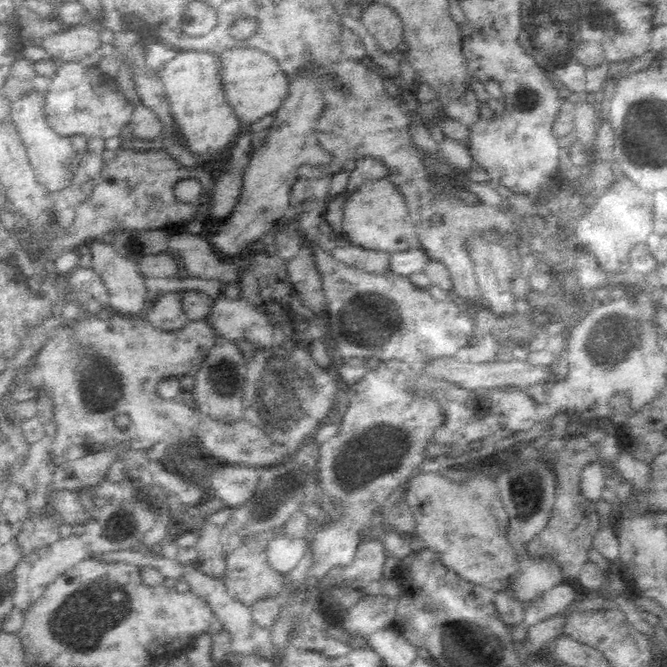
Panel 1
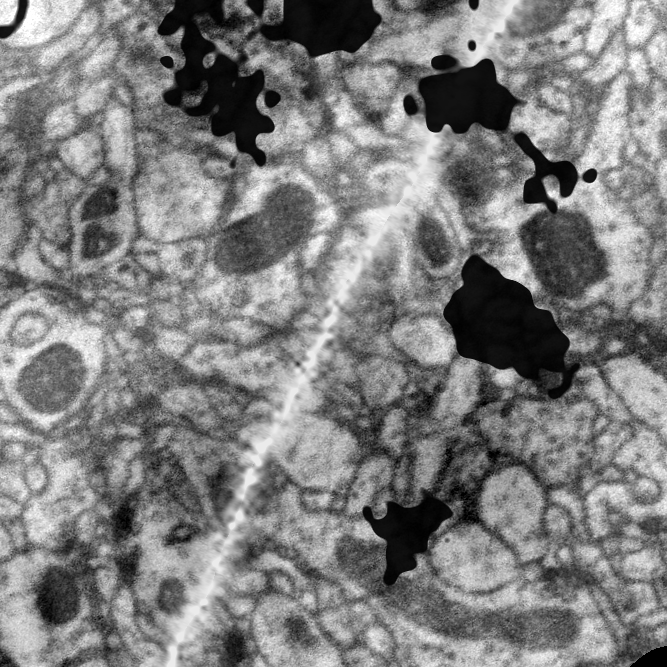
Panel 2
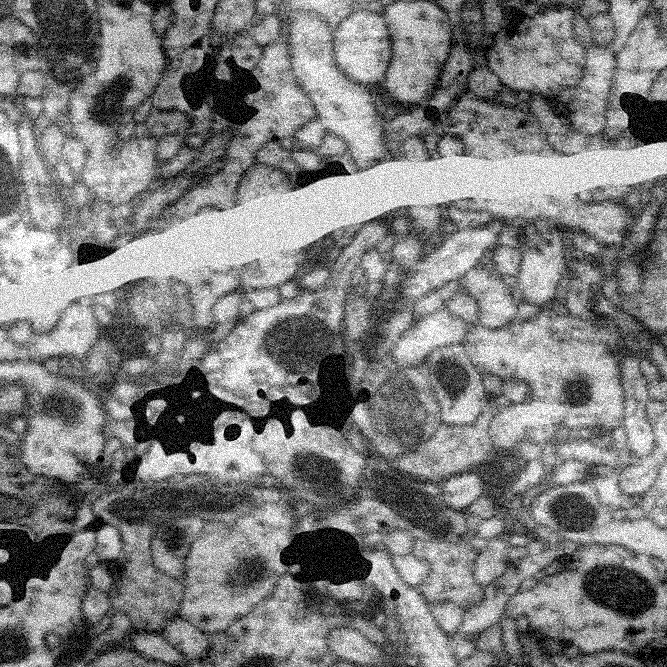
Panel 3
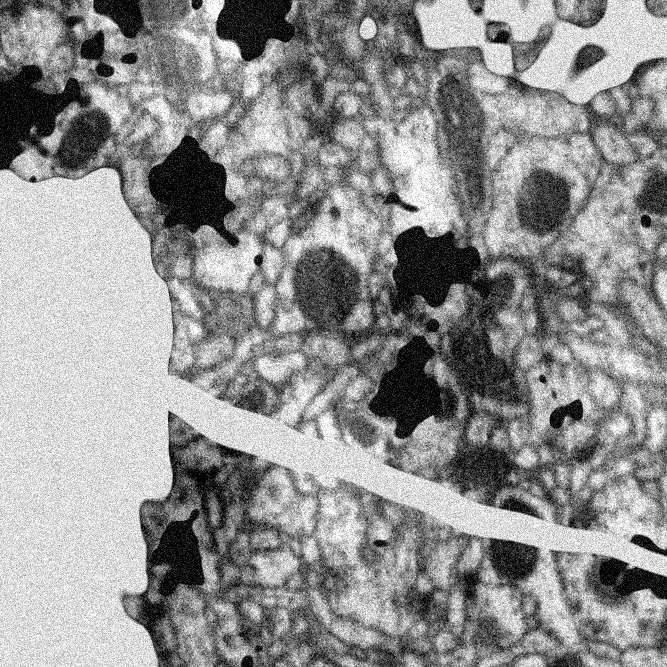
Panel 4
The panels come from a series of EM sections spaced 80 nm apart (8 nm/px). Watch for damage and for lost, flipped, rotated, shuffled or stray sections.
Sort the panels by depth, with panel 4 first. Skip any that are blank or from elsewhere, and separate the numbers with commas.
4, 3, 1, 2

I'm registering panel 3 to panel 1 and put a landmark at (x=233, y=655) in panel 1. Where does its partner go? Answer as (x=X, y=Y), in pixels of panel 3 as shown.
(x=485, y=658)

